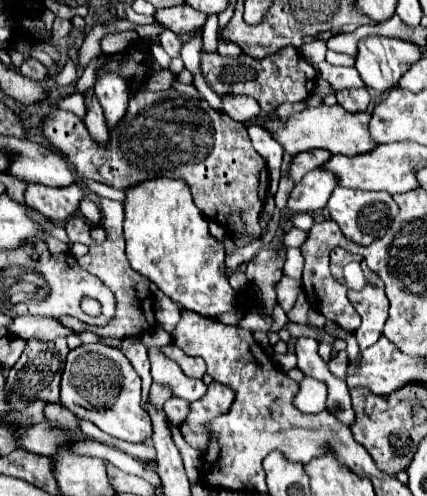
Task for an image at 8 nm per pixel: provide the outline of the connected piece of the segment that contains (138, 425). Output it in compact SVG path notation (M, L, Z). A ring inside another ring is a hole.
M95 343L69 351L61 377L61 405L117 439L131 443L151 439L151 417L147 417L147 411L141 407L141 379L129 359L115 347Z

